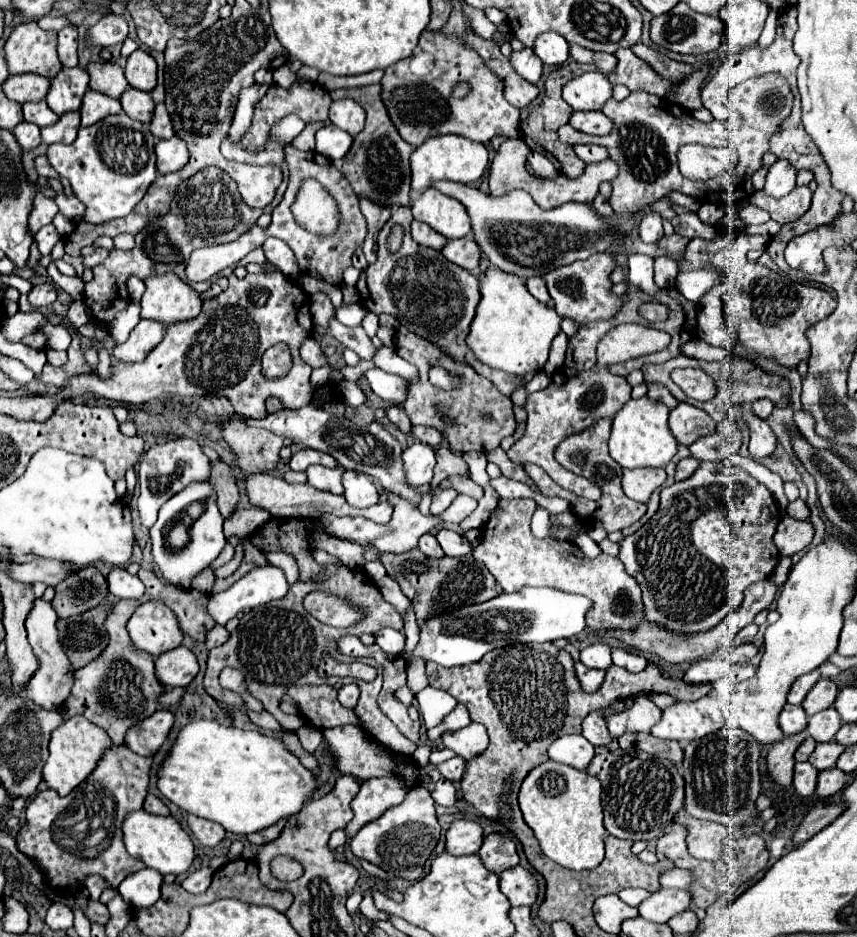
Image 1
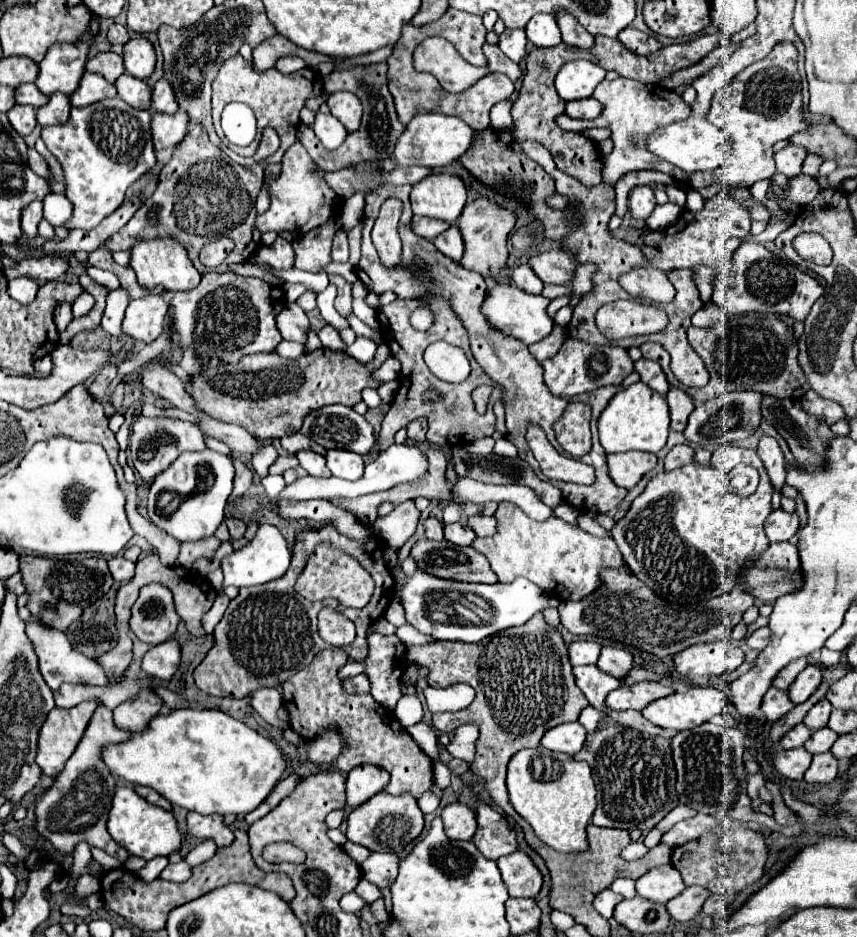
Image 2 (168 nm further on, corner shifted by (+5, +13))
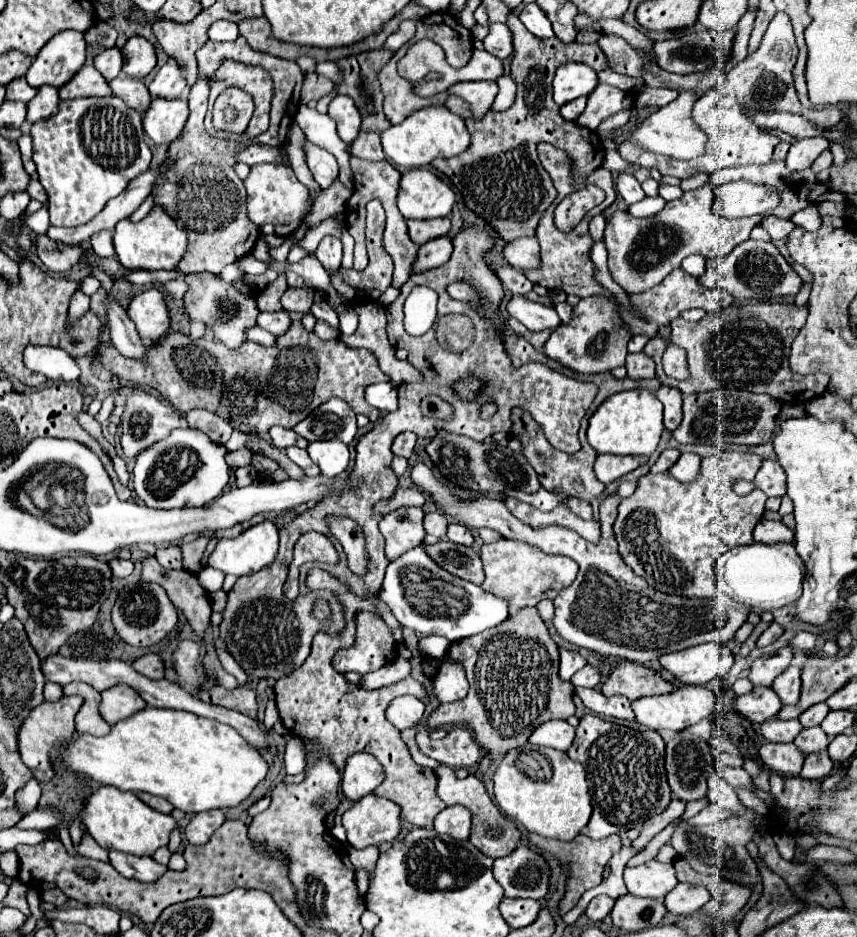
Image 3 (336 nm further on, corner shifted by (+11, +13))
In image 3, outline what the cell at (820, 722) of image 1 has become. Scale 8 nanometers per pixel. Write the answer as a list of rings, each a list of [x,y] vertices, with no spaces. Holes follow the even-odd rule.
[[[820,702],[820,704],[814,704],[814,706],[810,706],[806,712],[802,712],[800,714],[800,724],[804,726],[804,728],[812,728],[812,726],[820,726],[820,722],[826,718],[826,714],[830,712],[830,708],[824,704],[824,702]]]

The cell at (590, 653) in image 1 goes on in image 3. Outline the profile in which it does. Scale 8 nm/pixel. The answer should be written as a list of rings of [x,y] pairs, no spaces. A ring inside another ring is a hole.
[[[560,650],[560,678],[570,680],[574,672],[578,672],[582,666],[586,666],[586,658],[580,656],[574,650]]]

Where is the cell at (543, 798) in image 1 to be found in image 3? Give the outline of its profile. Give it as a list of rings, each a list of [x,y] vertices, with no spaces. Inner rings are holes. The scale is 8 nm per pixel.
[[[532,744],[510,750],[502,758],[494,774],[494,798],[500,810],[528,832],[562,842],[576,838],[592,814],[584,766],[570,760],[566,752]]]

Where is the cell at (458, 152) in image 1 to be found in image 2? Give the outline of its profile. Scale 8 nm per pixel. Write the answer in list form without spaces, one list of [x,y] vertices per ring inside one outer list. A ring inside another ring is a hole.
[[[434,112],[418,114],[408,122],[404,132],[398,136],[394,158],[404,166],[416,164],[416,166],[426,166],[426,168],[440,168],[460,158],[470,148],[472,138],[474,138],[474,130],[456,116],[434,114]]]

